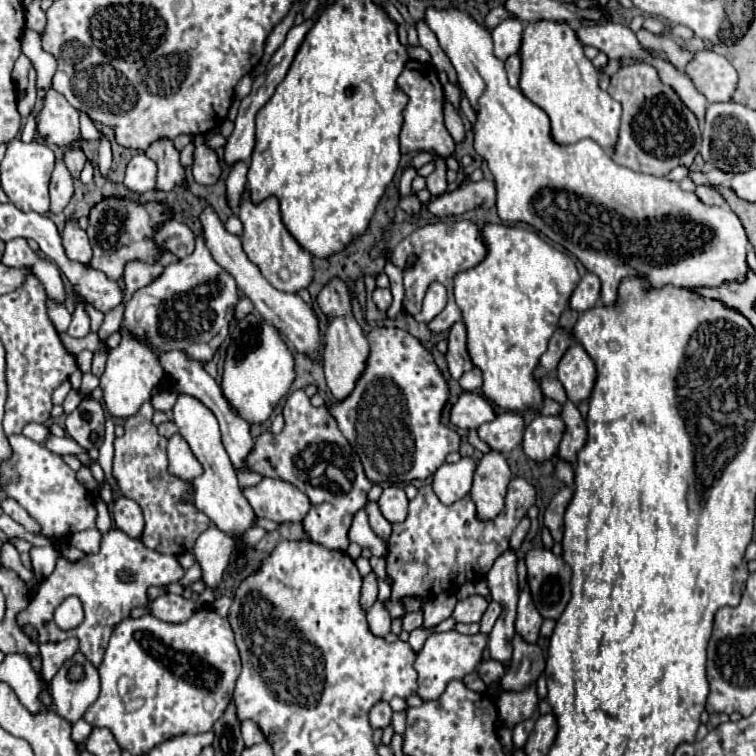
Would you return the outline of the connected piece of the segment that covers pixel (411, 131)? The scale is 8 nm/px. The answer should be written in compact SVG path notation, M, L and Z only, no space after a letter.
M420 63L420 67L406 65L400 77L400 87L408 95L408 105L404 109L404 127L400 133L400 149L402 153L412 153L412 151L436 151L442 157L450 157L454 153L454 139L444 127L442 119L442 103L444 103L444 91L438 81L436 69L432 63Z

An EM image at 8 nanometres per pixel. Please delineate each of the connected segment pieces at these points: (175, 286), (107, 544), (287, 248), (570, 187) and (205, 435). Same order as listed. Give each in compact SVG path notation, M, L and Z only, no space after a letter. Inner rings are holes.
M200 233L190 257L168 265L156 281L136 291L126 303L120 329L122 341L108 351L106 371L100 377L100 389L104 391L108 413L116 419L128 419L150 401L152 389L166 379L166 371L160 365L160 353L178 349L202 365L212 361L222 341L228 337L236 303L238 287L234 277L214 261L204 235Z
M110 529L106 535L102 535L98 553L84 555L80 561L70 561L60 555L56 561L56 569L38 583L38 589L30 597L28 607L16 615L16 623L20 629L24 625L32 625L38 633L38 643L48 643L48 641L64 639L64 637L76 637L80 641L80 653L94 667L100 667L108 639L110 639L110 627L114 627L114 623L126 619L132 609L148 607L150 605L150 599L148 599L150 587L176 583L182 575L184 575L184 569L174 555L162 555L158 551L150 551L138 539L128 537L124 531ZM120 569L134 571L136 579L132 583L122 583L116 575ZM68 595L80 597L86 617L80 627L76 627L72 631L62 631L56 627L52 613Z
M246 189L242 193L236 211L238 211L238 219L244 225L244 233L240 237L244 253L260 269L260 273L268 279L268 283L280 291L290 291L290 293L306 289L314 275L312 255L304 247L300 247L298 241L284 227L280 217L280 201L274 195L270 195L262 203L254 203L250 199L250 191Z
M428 9L426 11L426 25L436 33L438 41L440 41L440 47L444 49L444 53L450 57L456 73L458 73L458 81L460 81L460 87L464 91L464 95L468 97L472 109L476 111L476 123L474 123L474 151L488 163L492 175L494 175L494 181L496 181L496 191L498 191L498 199L496 199L496 207L498 207L498 215L502 221L524 221L528 225L532 225L534 229L542 231L546 237L550 237L554 243L562 245L564 249L568 249L572 255L576 255L580 259L580 263L592 271L594 275L600 277L602 281L602 291L600 291L600 299L604 305L610 305L616 301L616 289L618 289L618 283L620 279L628 277L628 275L642 275L650 281L652 287L664 287L664 285L676 285L676 287L688 287L688 289L700 289L700 287L720 287L724 283L732 283L732 281L746 281L746 273L748 273L748 263L746 263L746 251L748 251L748 237L744 233L744 227L738 219L738 215L728 207L710 207L710 205L704 205L696 193L688 193L688 191L682 191L680 185L676 181L670 181L670 179L658 179L654 175L646 175L646 173L638 173L638 171L630 171L628 167L620 167L616 165L610 155L598 147L598 143L594 143L592 139L582 139L578 143L572 143L572 145L560 145L552 139L552 133L550 133L550 119L548 115L538 107L534 105L530 99L526 99L518 89L510 87L508 85L508 79L506 79L506 71L502 67L502 61L494 57L492 53L492 37L488 33L486 27L478 25L468 13L464 11L458 11L458 9L448 9L448 11L436 11L436 9ZM670 219L680 219L680 221L686 221L686 229L670 229L670 237L656 237L654 233L654 243L652 243L652 231L654 227L660 223L660 221L670 221ZM644 239L650 239L650 245L654 247L652 251L646 251L646 245Z
M178 395L178 401L172 409L172 421L180 427L180 435L188 441L194 457L204 467L202 475L194 479L196 507L210 517L212 525L216 525L220 531L224 531L226 535L240 541L244 537L244 533L256 525L256 513L250 507L250 503L246 501L246 497L240 493L240 485L238 485L232 461L220 441L218 419L198 399L194 399L190 395Z

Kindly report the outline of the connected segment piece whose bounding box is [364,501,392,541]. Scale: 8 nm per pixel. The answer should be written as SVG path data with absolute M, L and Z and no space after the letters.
M368 501L364 509L366 509L366 513L368 513L370 527L374 529L374 533L386 541L386 539L388 539L388 535L390 535L390 527L392 527L392 525L390 525L390 521L386 521L386 519L384 519L384 515L380 513L380 509L378 509L378 505L376 505L374 501Z

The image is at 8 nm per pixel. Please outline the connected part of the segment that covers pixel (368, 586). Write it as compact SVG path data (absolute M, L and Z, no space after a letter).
M370 573L364 577L364 585L362 585L362 593L360 593L360 607L364 611L370 611L370 607L374 605L378 597L378 585L376 585L376 575Z

